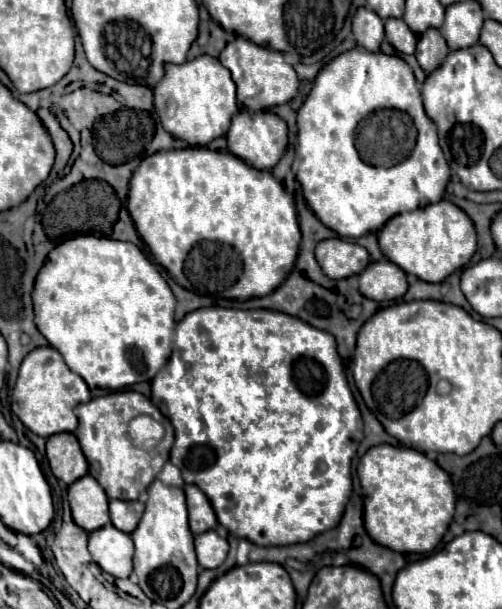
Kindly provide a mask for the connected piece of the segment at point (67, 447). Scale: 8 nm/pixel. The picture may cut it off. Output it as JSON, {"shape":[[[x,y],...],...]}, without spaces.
{"shape":[[[62,432],[62,434],[50,436],[46,440],[46,456],[50,462],[52,474],[66,484],[72,484],[76,482],[76,478],[82,478],[84,474],[88,474],[88,462],[84,460],[84,454],[74,434]]]}

